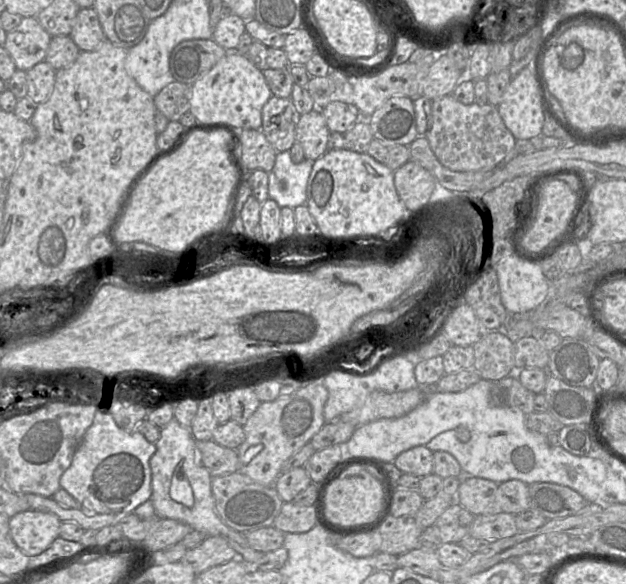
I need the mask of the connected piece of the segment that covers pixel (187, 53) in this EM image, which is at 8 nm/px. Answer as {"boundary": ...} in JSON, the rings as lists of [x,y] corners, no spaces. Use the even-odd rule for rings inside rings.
{"boundary":[[[212,38],[182,41],[170,54],[170,71],[176,82],[192,85],[227,52]]]}

